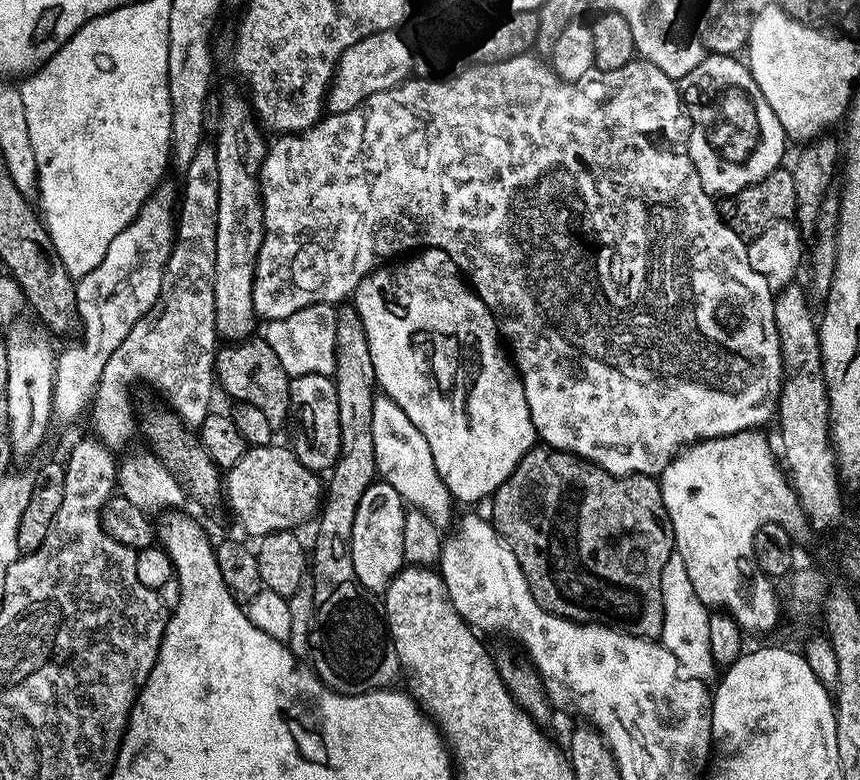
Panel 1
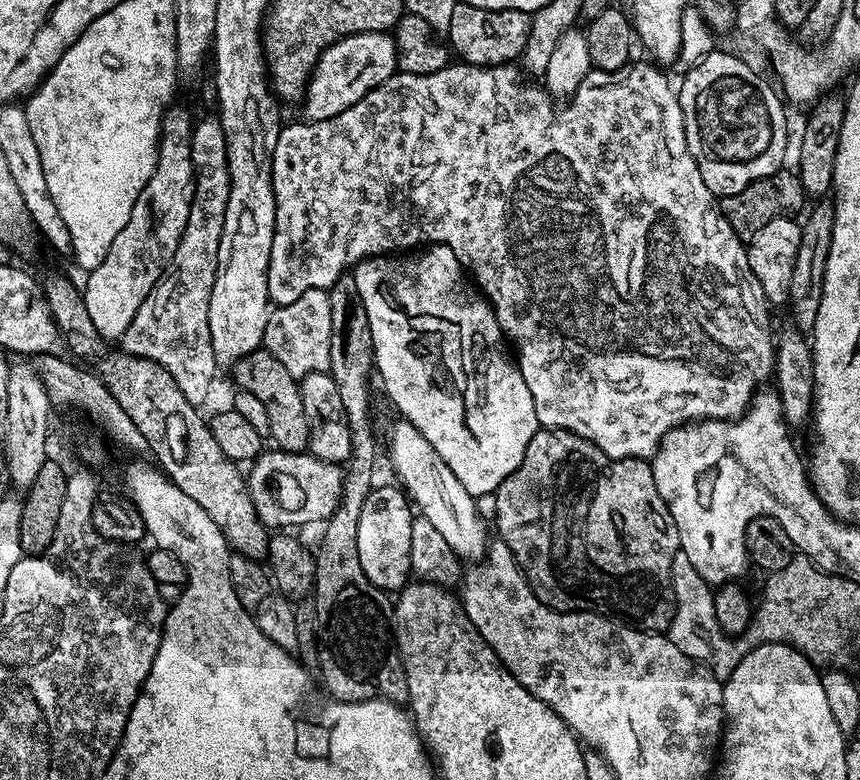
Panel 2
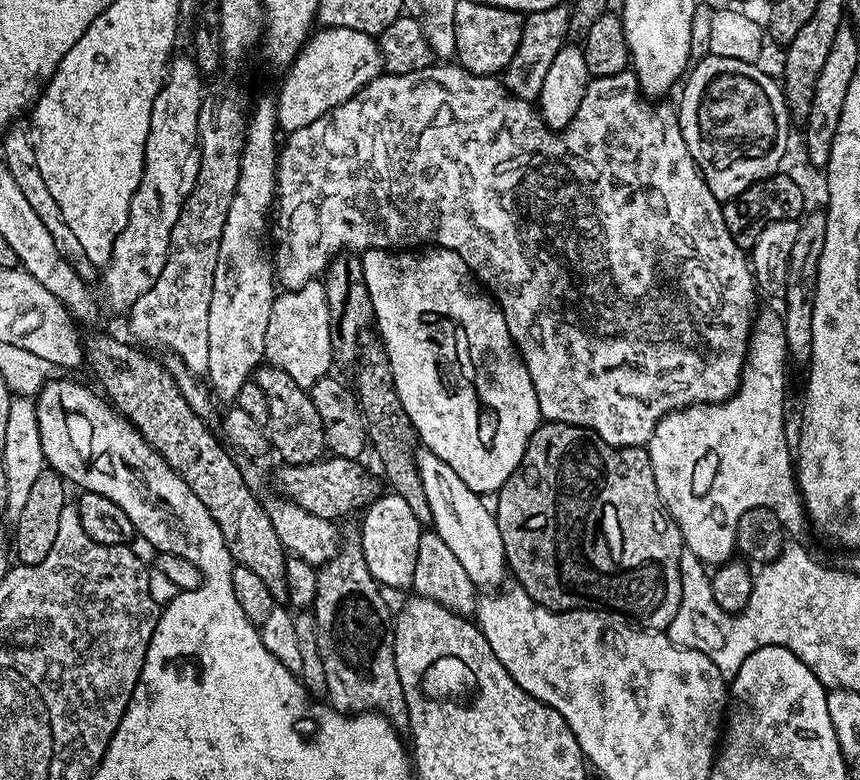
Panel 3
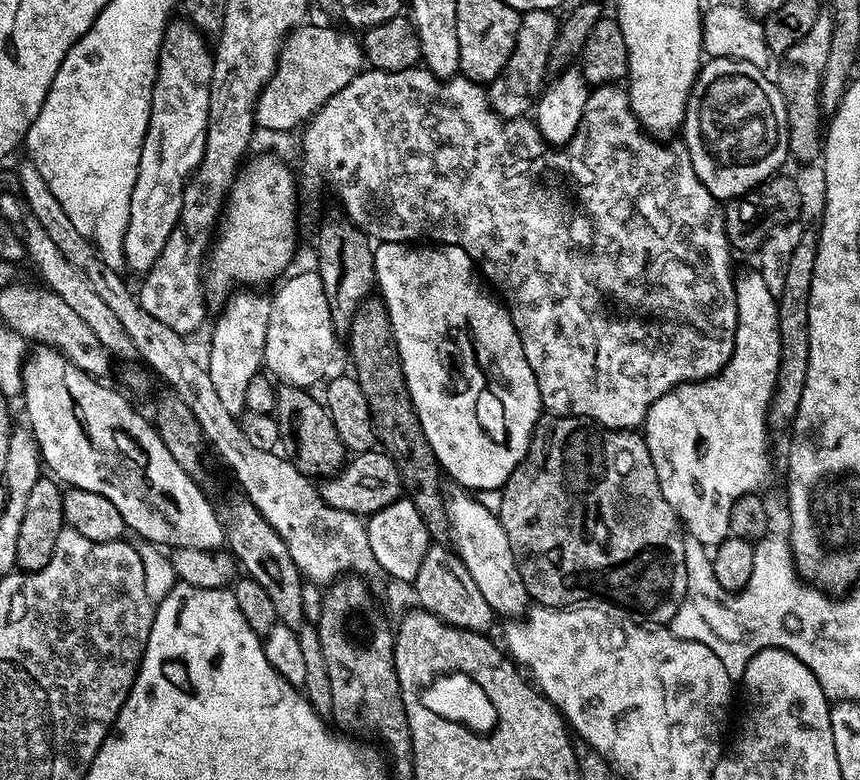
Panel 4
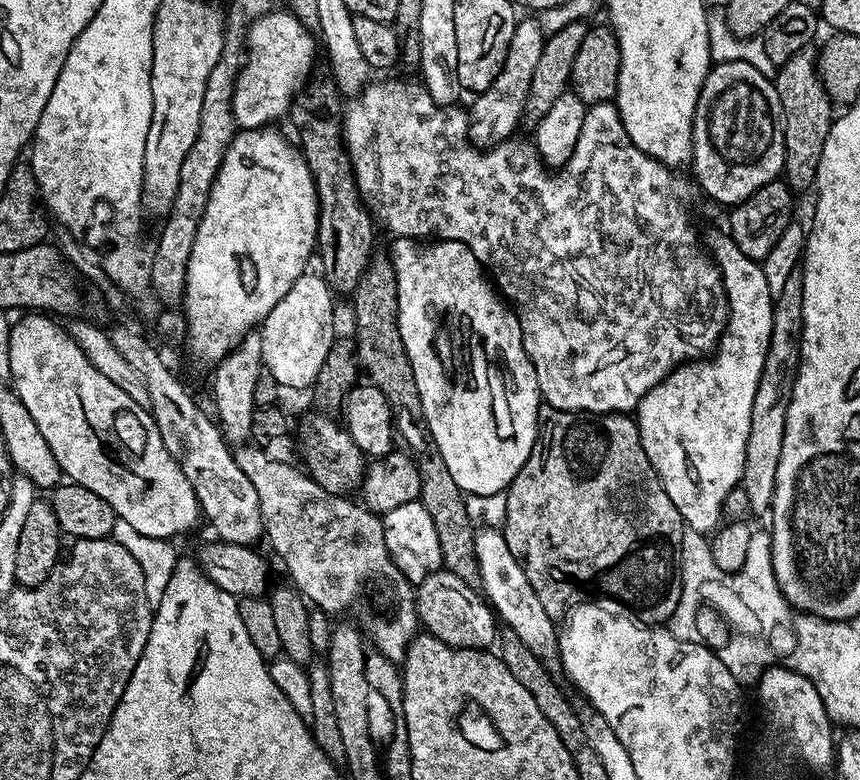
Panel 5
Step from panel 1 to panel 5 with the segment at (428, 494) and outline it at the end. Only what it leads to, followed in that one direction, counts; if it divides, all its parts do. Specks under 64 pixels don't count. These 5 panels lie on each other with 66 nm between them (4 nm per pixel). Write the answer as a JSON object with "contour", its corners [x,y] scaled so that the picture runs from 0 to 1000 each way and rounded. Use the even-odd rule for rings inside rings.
{"contour":[[[559,676],[551,687],[551,705],[558,732],[557,753],[565,765],[572,783],[584,796],[586,805],[598,808],[610,828],[623,841],[636,842],[636,836],[648,829],[649,805],[643,791],[630,782],[630,772],[626,772],[626,762],[621,762],[621,751],[612,746],[612,736],[605,722],[593,710],[593,700],[588,700],[585,681],[576,676]]]}

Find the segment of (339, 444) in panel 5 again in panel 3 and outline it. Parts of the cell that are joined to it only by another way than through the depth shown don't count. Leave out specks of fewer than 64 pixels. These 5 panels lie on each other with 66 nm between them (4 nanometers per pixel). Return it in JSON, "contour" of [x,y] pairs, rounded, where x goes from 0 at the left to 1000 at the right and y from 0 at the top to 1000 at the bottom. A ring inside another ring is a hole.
{"contour":[[[308,465],[298,473],[295,488],[308,503],[313,521],[313,538],[309,542],[312,563],[319,579],[330,588],[331,596],[363,595],[378,583],[377,547],[374,536],[365,521],[362,506],[333,474],[323,474],[316,467]]]}

